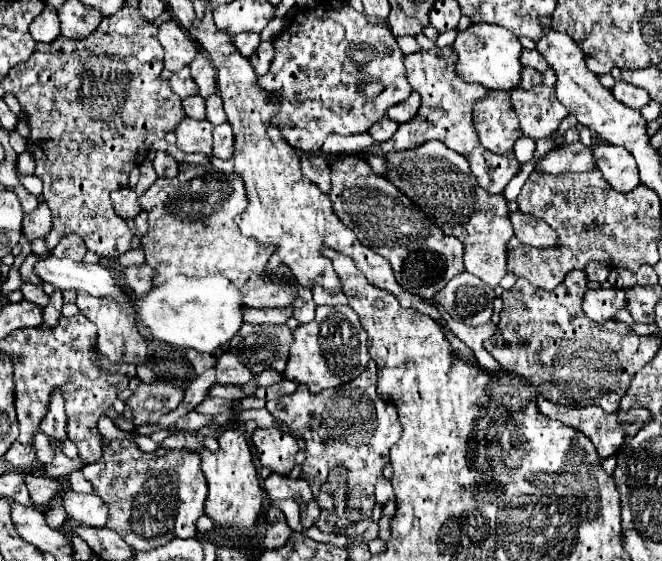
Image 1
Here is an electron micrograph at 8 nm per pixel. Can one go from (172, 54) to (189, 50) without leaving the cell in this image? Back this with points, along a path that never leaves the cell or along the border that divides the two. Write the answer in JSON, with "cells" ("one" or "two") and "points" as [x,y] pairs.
{"cells":"one","points":[[182,53]]}

